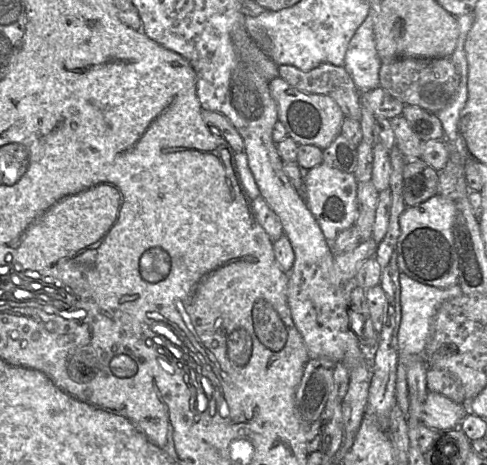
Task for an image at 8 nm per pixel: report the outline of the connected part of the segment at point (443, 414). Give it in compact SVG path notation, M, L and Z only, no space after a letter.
M428 391L422 405L420 423L440 432L452 430L460 426L468 413L465 403L456 403L439 393Z

